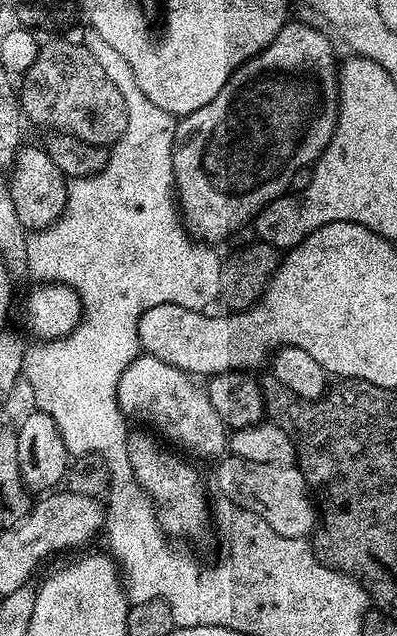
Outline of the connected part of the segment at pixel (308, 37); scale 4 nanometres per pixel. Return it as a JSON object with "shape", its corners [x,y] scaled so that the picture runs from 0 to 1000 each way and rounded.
{"shape":[[[736,33],[715,39],[708,50],[675,69],[655,85],[640,88],[622,97],[605,101],[577,119],[567,138],[516,164],[516,170],[496,170],[496,176],[458,181],[448,187],[441,201],[441,225],[436,226],[436,277],[441,278],[441,302],[448,329],[456,341],[479,366],[494,376],[524,384],[552,384],[559,374],[572,374],[579,368],[592,368],[612,354],[630,351],[652,332],[670,327],[680,318],[713,310],[725,303],[738,270],[748,264],[768,264],[804,253],[814,244],[814,234],[829,226],[829,220],[844,206],[849,182],[854,181],[854,119],[849,115],[849,91],[844,97],[844,79],[834,74],[834,66],[804,47],[791,47],[783,41],[771,41],[763,35]]]}

